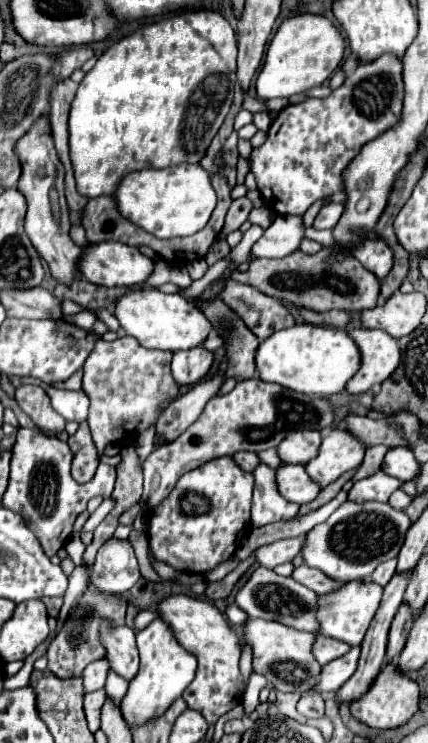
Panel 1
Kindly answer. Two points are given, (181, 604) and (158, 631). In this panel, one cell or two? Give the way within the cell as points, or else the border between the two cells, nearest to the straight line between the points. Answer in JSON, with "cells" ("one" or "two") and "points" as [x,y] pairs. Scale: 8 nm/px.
{"cells":"two","points":[[158,616],[164,622],[167,622],[168,626],[172,627],[178,642],[198,659],[195,678],[183,691],[182,697]]}

